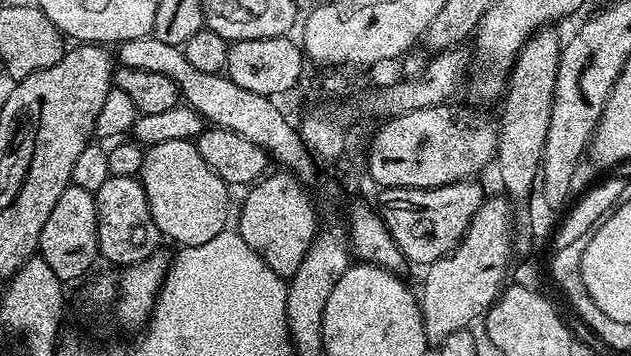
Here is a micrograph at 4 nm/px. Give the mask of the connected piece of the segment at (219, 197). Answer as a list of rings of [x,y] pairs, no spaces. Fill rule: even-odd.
[[[168,139],[168,143],[149,146],[143,155],[140,180],[156,227],[163,238],[171,237],[175,246],[208,243],[208,239],[216,239],[216,235],[227,232],[226,220],[232,217],[231,186],[204,163],[194,141]]]

